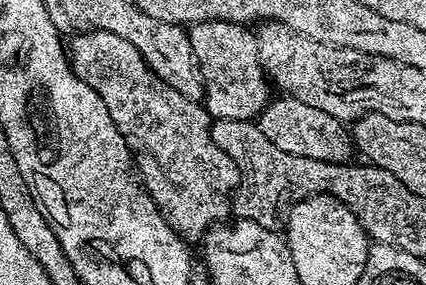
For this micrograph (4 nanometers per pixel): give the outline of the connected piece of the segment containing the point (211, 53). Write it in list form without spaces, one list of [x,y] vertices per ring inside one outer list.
[[[194,22],[187,33],[205,82],[203,105],[210,119],[254,121],[271,101],[271,83],[265,77],[264,68],[257,63],[254,33],[235,22]]]

